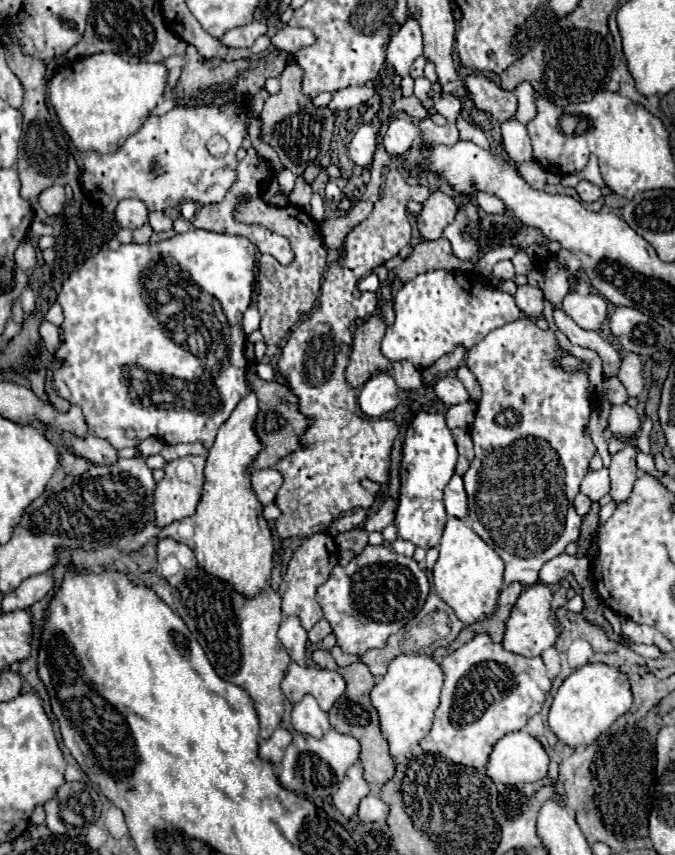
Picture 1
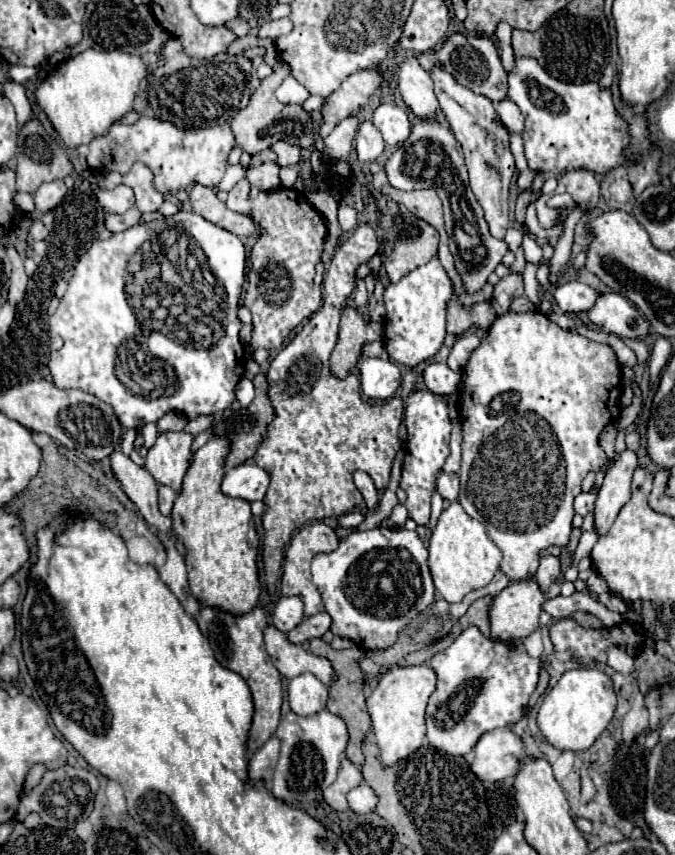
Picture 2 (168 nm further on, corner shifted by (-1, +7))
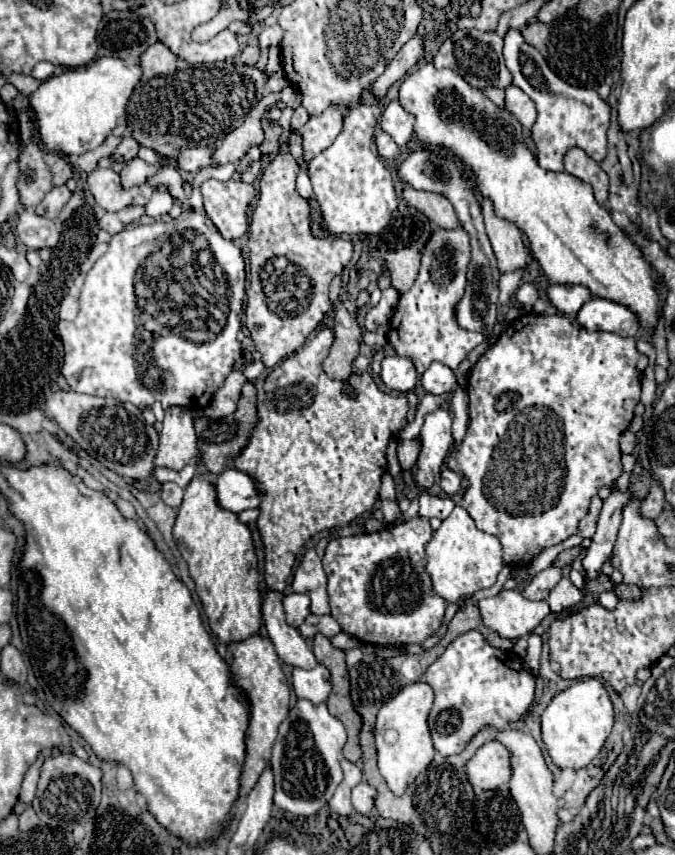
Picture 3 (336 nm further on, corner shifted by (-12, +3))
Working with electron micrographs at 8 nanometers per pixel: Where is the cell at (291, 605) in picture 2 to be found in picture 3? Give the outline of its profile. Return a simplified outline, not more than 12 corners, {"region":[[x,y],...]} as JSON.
{"region":[[300,593],[284,597],[286,621],[300,627],[310,615],[310,597]]}

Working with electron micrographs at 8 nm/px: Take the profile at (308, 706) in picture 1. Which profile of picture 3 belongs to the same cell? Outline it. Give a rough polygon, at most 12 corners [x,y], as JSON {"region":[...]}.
{"region":[[324,665],[294,669],[292,687],[298,699],[326,703],[332,693]]}

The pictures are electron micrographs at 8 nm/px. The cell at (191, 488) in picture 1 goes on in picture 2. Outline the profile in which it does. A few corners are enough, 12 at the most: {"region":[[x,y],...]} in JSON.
{"region":[[161,433],[145,469],[161,485],[181,489],[193,437]]}

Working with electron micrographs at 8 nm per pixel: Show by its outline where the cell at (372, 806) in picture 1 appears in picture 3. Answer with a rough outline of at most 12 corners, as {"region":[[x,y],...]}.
{"region":[[368,783],[352,789],[352,805],[358,813],[374,809],[376,789]]}

